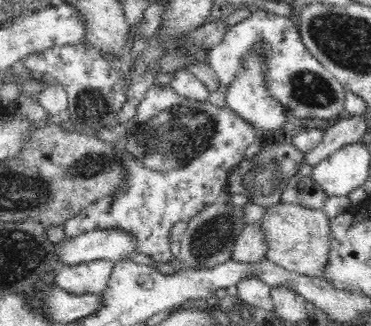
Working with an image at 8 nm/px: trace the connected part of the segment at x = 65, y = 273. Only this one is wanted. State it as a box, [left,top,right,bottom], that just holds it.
[55,259,114,294]

